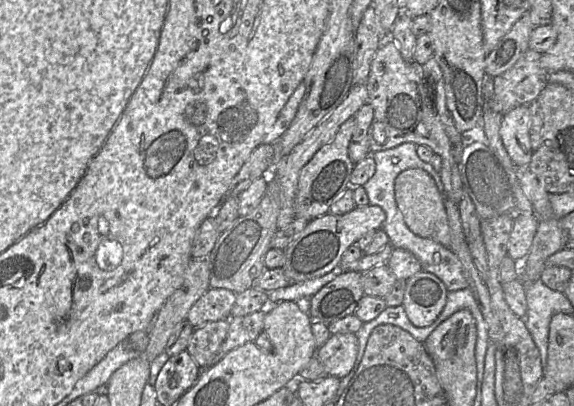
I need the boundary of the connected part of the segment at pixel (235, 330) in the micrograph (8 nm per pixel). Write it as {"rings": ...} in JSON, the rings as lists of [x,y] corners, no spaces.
{"rings":[[[267,309],[245,316],[231,317],[228,334],[216,356],[216,362],[219,362],[229,351],[248,342],[255,342],[264,330],[264,318],[266,314]]]}

